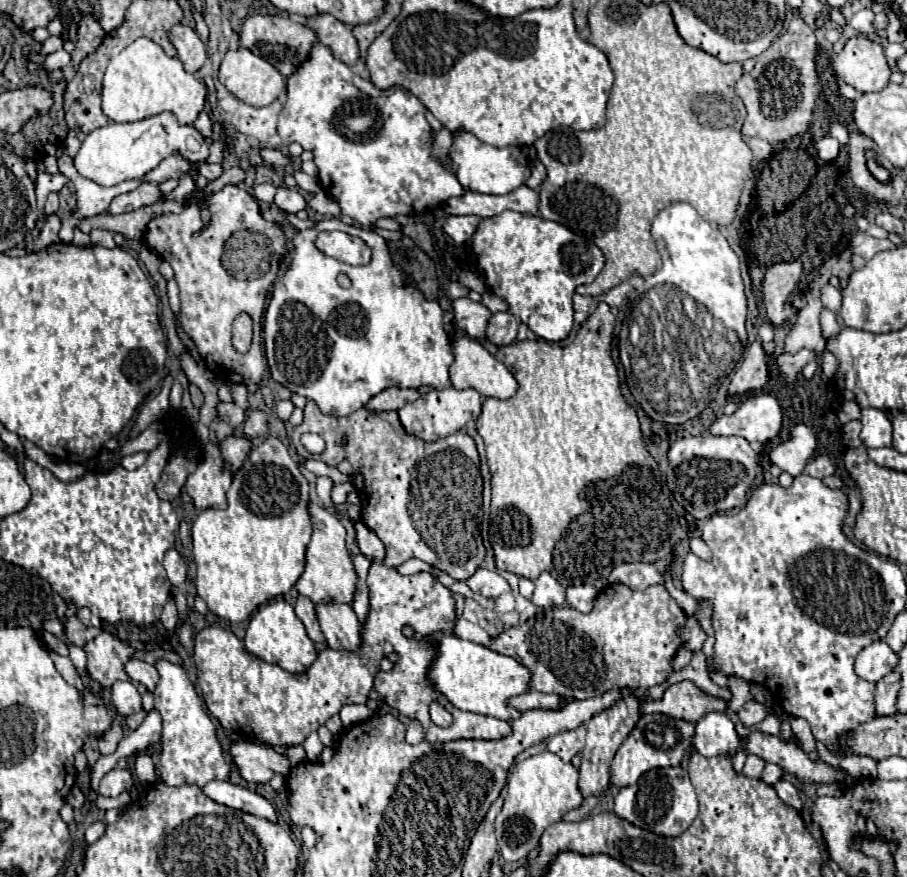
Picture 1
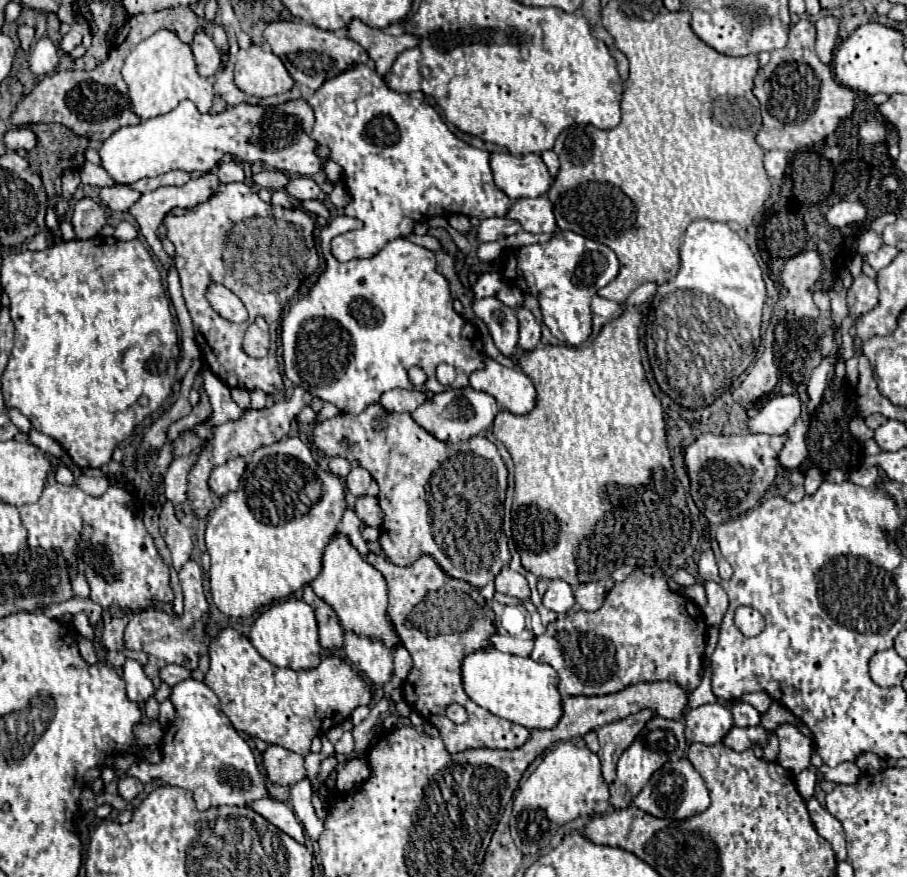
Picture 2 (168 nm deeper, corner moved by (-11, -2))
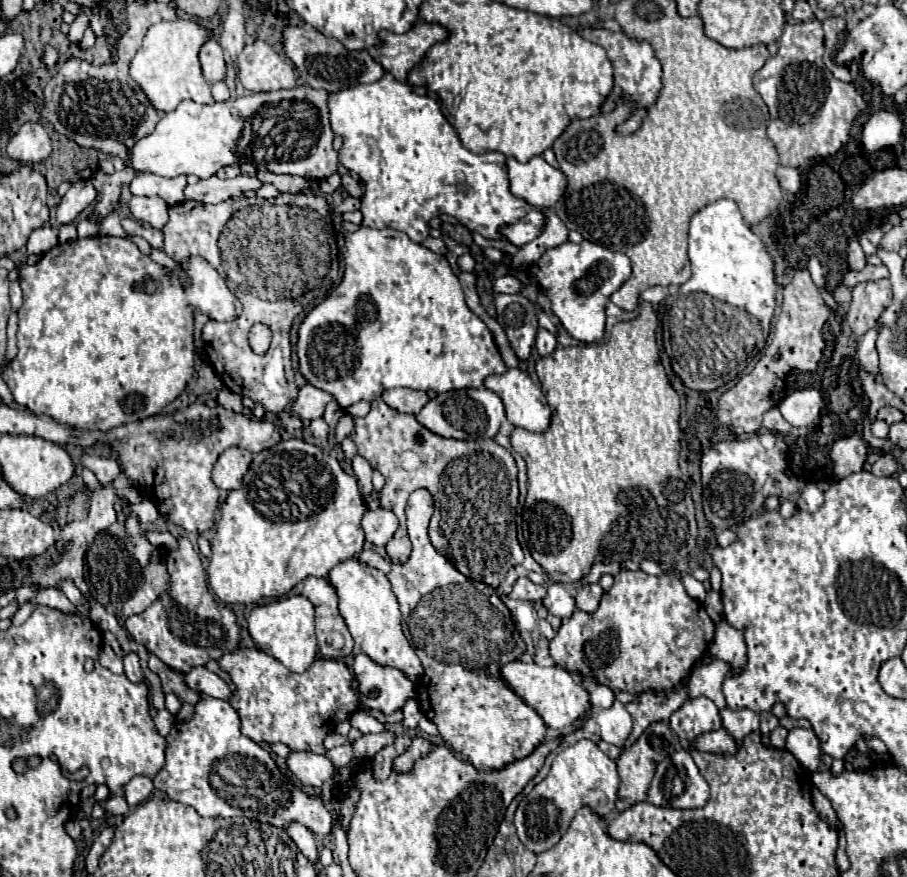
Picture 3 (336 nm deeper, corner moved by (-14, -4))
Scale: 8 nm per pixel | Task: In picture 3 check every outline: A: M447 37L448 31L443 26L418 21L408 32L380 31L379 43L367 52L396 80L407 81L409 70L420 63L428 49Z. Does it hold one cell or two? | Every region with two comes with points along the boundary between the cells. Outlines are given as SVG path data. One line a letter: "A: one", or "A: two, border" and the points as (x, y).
A: one

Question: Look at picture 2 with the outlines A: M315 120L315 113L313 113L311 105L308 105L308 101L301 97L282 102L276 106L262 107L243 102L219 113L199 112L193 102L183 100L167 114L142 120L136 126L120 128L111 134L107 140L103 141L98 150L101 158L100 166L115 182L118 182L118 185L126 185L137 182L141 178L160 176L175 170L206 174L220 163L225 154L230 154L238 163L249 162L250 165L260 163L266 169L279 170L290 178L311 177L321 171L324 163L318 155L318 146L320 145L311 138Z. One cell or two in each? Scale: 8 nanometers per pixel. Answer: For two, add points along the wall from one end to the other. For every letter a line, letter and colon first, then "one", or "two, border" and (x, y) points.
A: one

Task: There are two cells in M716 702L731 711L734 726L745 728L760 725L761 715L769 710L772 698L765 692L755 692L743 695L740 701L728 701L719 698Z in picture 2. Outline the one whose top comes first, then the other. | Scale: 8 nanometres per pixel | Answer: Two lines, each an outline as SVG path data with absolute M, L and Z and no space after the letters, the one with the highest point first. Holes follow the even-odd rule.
M755 692L743 695L740 701L745 701L755 707L759 714L765 714L772 704L772 698L765 692Z
M724 698L716 700L722 706L727 707L727 710L731 711L734 719L734 726L740 728L755 727L761 723L761 715L758 710L755 710L754 706L751 706L745 701L728 701Z

